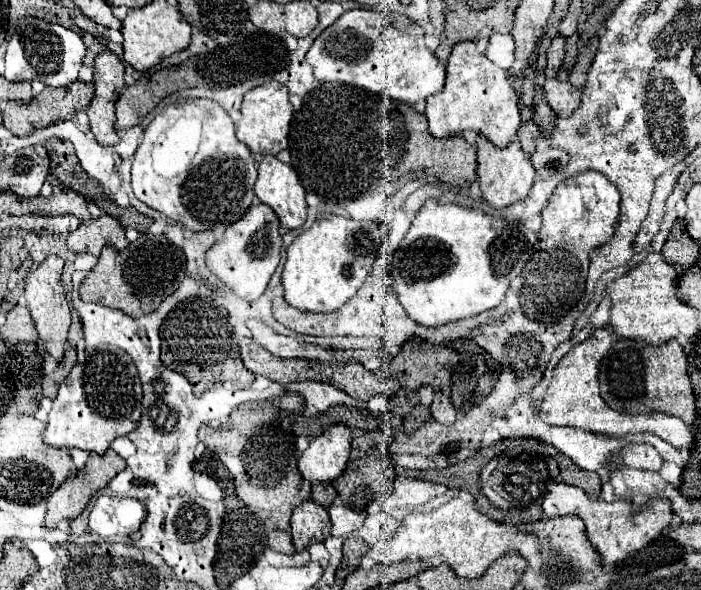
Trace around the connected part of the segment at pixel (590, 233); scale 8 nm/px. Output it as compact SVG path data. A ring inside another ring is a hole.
M581 172L555 188L551 202L545 206L545 212L541 212L543 224L537 232L535 256L527 260L521 272L521 308L531 320L555 324L583 298L589 252L613 238L619 202L621 196L617 188L601 172Z

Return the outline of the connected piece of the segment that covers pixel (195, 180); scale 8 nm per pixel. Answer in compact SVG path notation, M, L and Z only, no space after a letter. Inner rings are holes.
M197 98L185 104L169 104L161 114L153 118L147 126L143 144L135 152L133 160L133 192L149 208L165 214L167 218L183 224L193 232L203 232L213 228L217 222L233 224L251 206L255 194L253 184L257 180L257 170L249 148L237 140L235 126L229 114L213 100Z

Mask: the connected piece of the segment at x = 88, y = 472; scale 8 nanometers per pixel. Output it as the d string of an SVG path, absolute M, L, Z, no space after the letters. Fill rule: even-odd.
M109 450L105 456L91 454L87 466L75 478L69 478L65 484L61 484L61 488L57 488L47 500L45 526L55 526L59 524L59 520L77 518L77 514L81 514L83 504L87 504L95 492L105 488L109 480L125 468L125 460L113 450Z

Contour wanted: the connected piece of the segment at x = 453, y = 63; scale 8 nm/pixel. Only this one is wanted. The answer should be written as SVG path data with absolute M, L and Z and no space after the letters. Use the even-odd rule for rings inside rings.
M459 42L453 46L447 62L445 88L427 98L425 116L429 120L429 132L435 138L449 138L467 130L475 130L487 136L497 148L505 148L509 142L513 142L521 126L519 98L509 82L507 70L497 68L475 48L473 42Z

